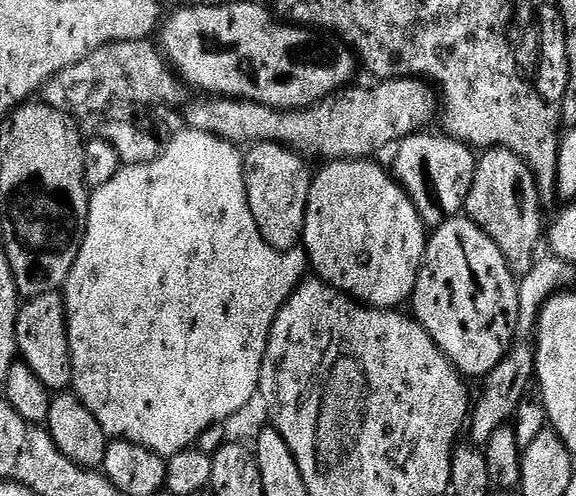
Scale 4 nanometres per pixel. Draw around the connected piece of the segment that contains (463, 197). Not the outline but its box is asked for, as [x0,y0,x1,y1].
[396,132,477,216]

